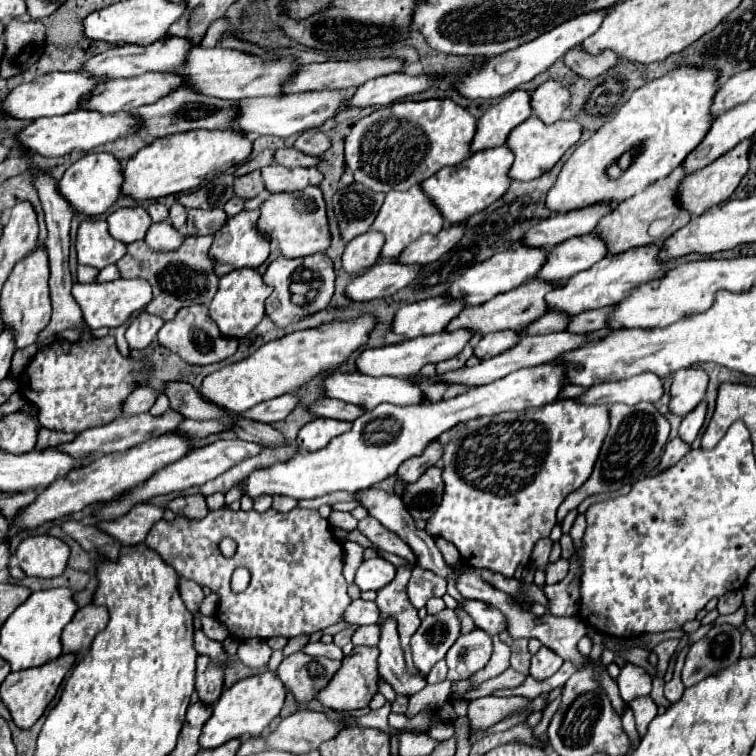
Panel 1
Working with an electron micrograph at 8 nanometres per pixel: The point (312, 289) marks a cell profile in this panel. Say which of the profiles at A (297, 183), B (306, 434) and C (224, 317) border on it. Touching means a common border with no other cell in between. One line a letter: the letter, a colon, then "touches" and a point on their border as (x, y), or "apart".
A: apart
B: apart
C: touches (269, 295)

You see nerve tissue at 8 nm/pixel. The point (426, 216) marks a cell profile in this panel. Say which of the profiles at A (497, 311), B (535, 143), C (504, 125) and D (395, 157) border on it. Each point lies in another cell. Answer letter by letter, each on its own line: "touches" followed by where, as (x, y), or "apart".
A: apart
B: apart
C: apart
D: touches (402, 190)

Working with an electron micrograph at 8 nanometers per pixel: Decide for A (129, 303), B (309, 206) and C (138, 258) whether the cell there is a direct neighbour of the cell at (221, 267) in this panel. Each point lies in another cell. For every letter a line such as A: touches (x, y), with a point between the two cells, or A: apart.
A: apart
B: touches (258, 230)
C: touches (211, 258)

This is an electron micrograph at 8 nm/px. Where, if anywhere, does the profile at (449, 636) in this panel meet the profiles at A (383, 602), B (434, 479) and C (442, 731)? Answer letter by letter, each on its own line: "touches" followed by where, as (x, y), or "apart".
A: touches (410, 649)
B: apart
C: apart

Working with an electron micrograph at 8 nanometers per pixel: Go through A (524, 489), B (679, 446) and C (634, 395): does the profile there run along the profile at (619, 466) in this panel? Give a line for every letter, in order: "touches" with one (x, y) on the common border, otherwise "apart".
A: touches (592, 468)
B: touches (661, 454)
C: touches (632, 405)

